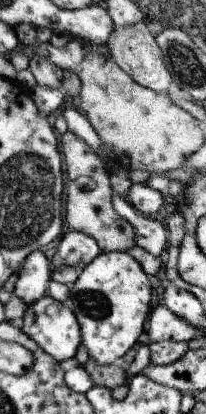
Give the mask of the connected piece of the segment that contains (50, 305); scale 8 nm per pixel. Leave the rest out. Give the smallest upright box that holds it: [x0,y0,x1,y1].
[20,294,81,363]

